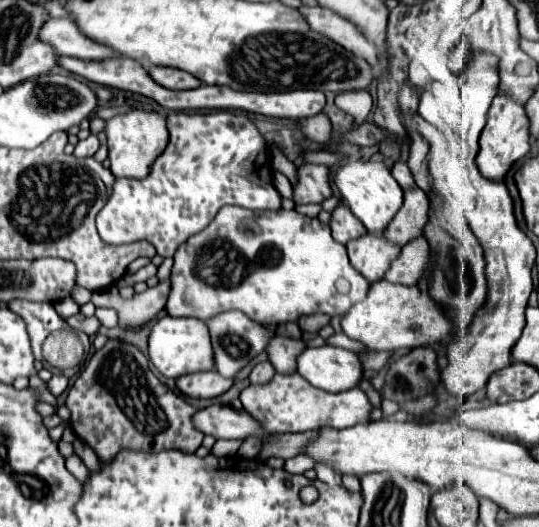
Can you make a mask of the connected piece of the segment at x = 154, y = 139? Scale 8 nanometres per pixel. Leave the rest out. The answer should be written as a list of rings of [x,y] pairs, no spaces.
[[[128,110],[106,120],[104,134],[108,138],[108,160],[114,176],[122,178],[144,178],[150,172],[150,166],[158,154],[164,152],[168,142],[166,120],[158,112],[140,112]]]

